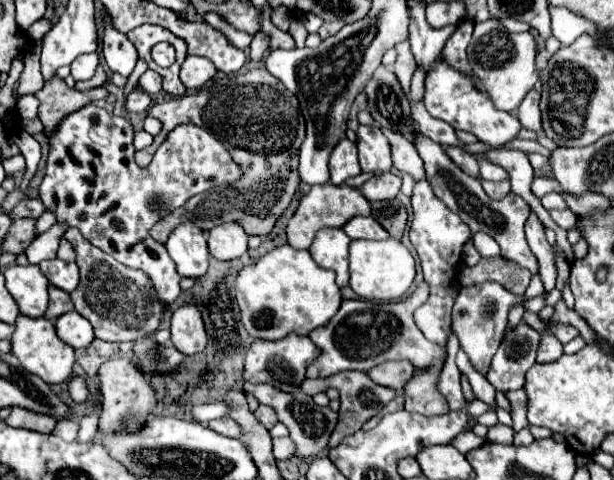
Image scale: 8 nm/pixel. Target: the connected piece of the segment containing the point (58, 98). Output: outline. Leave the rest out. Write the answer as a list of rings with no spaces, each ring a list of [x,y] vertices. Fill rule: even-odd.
[[[53,76],[51,80],[45,82],[43,90],[39,90],[39,94],[35,94],[39,98],[39,118],[45,126],[45,132],[49,134],[51,130],[55,130],[55,126],[61,122],[61,118],[65,118],[67,114],[99,100],[106,98],[109,94],[104,86],[93,88],[93,90],[73,90],[65,84],[65,80],[61,80],[59,76]]]

